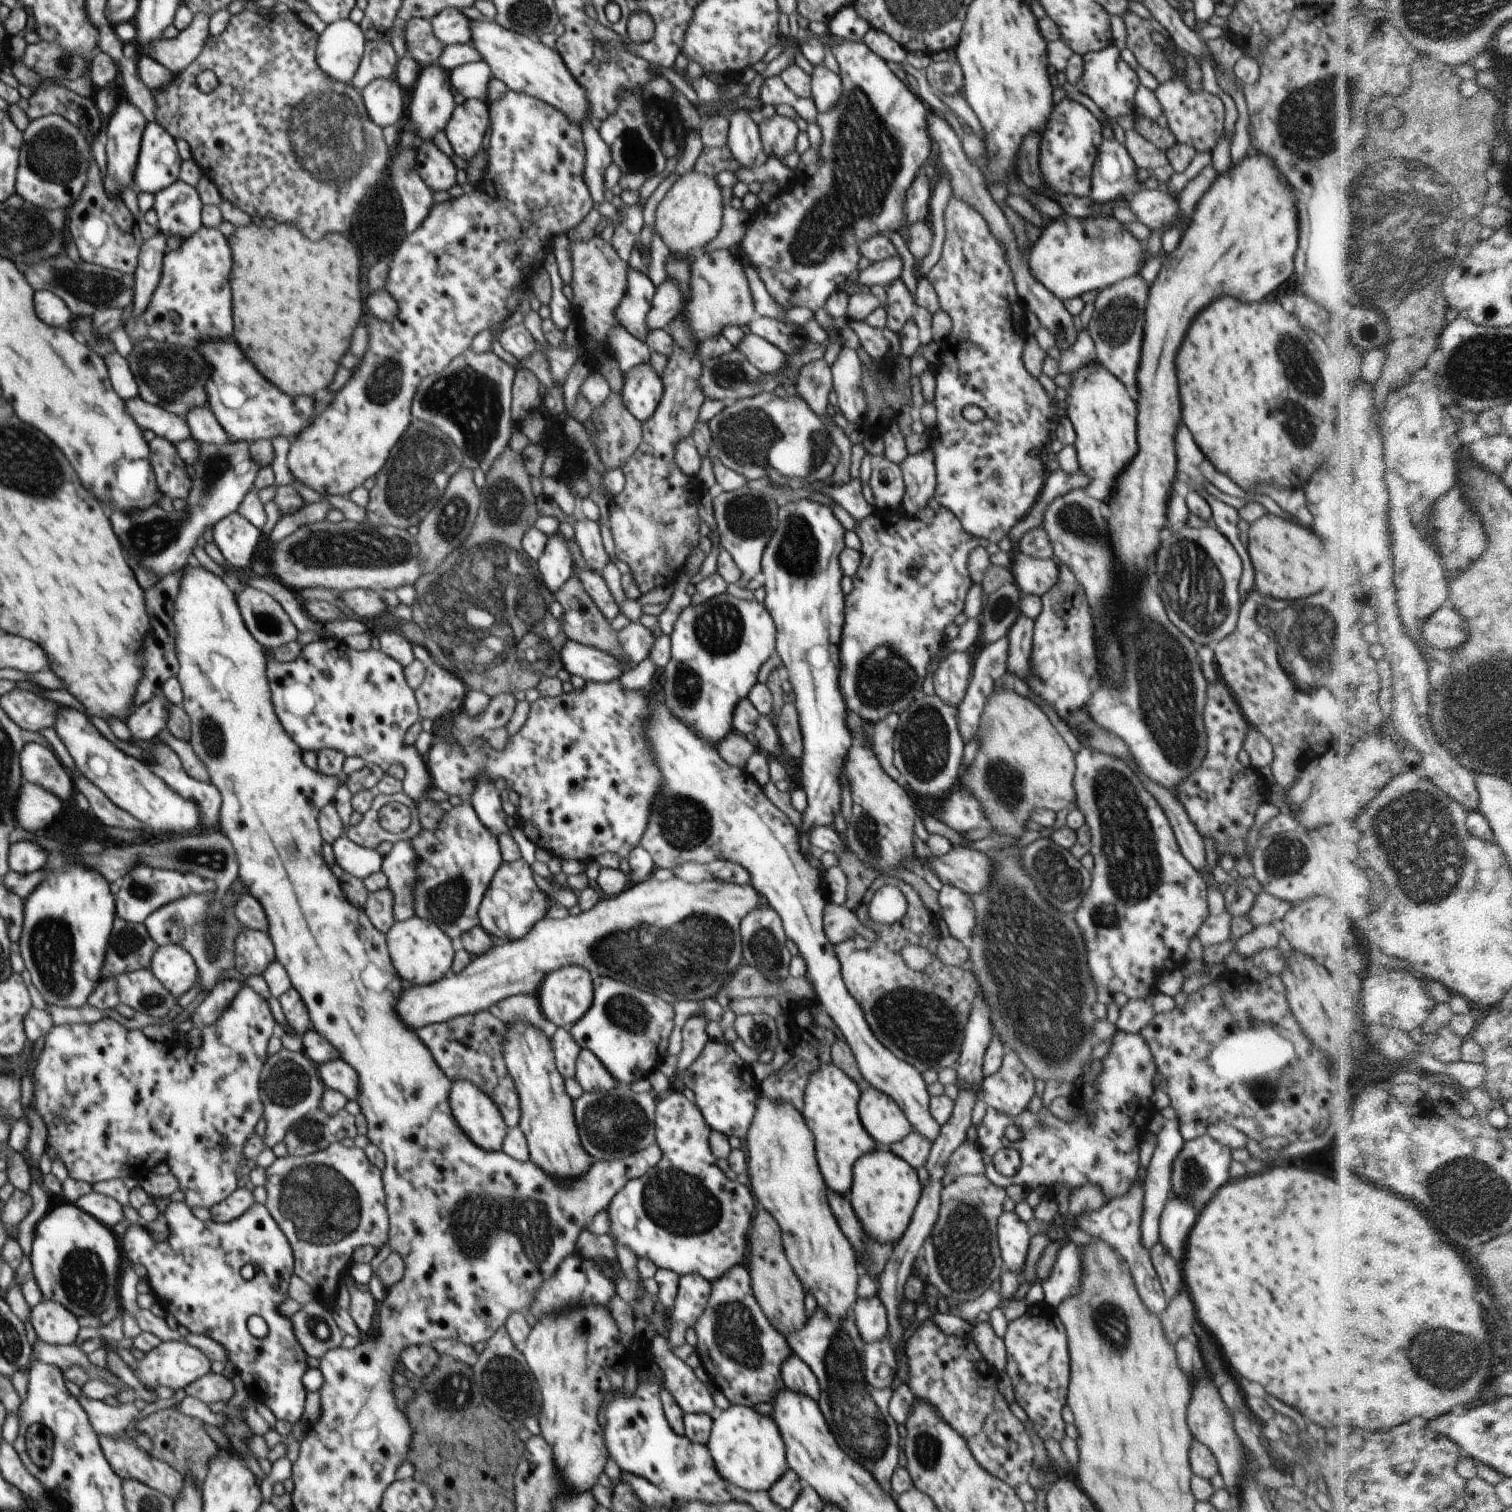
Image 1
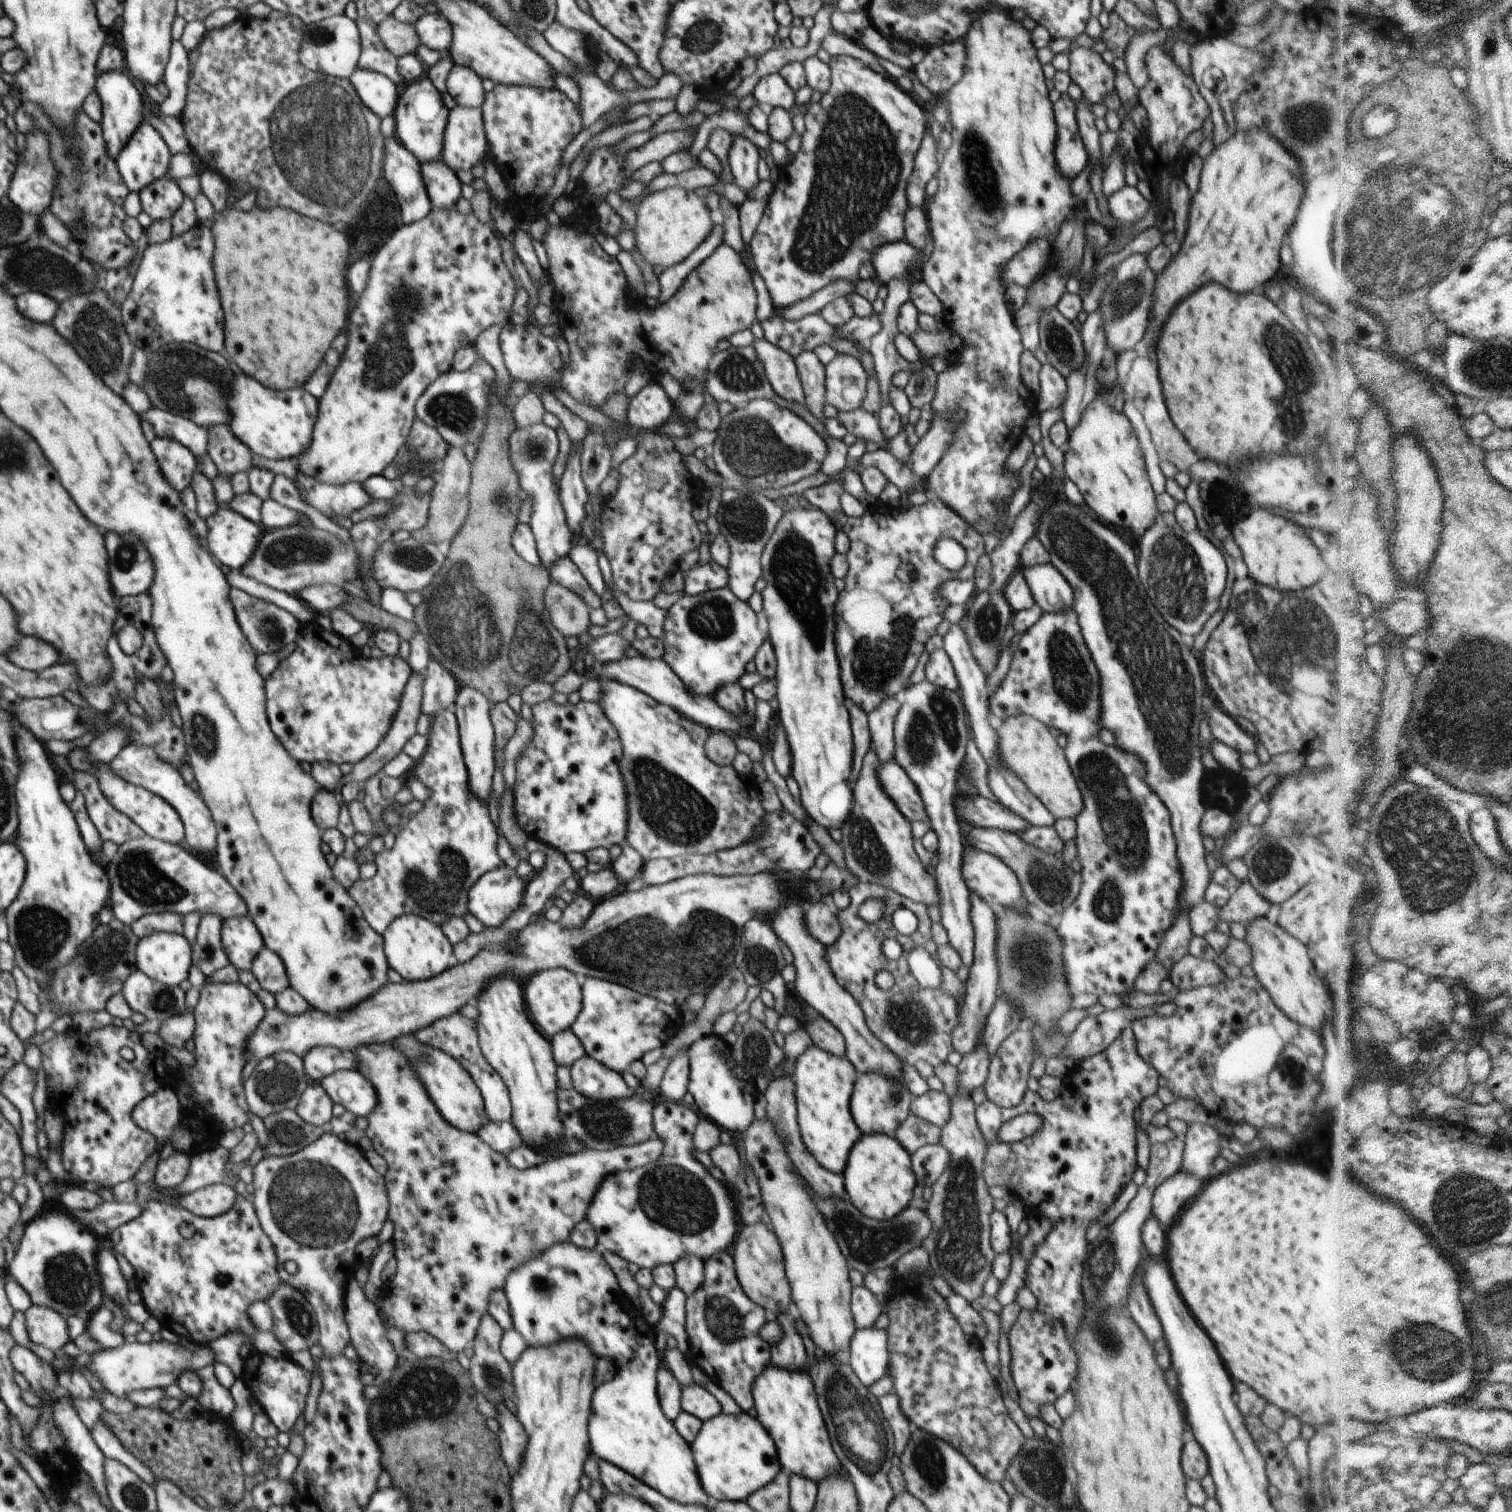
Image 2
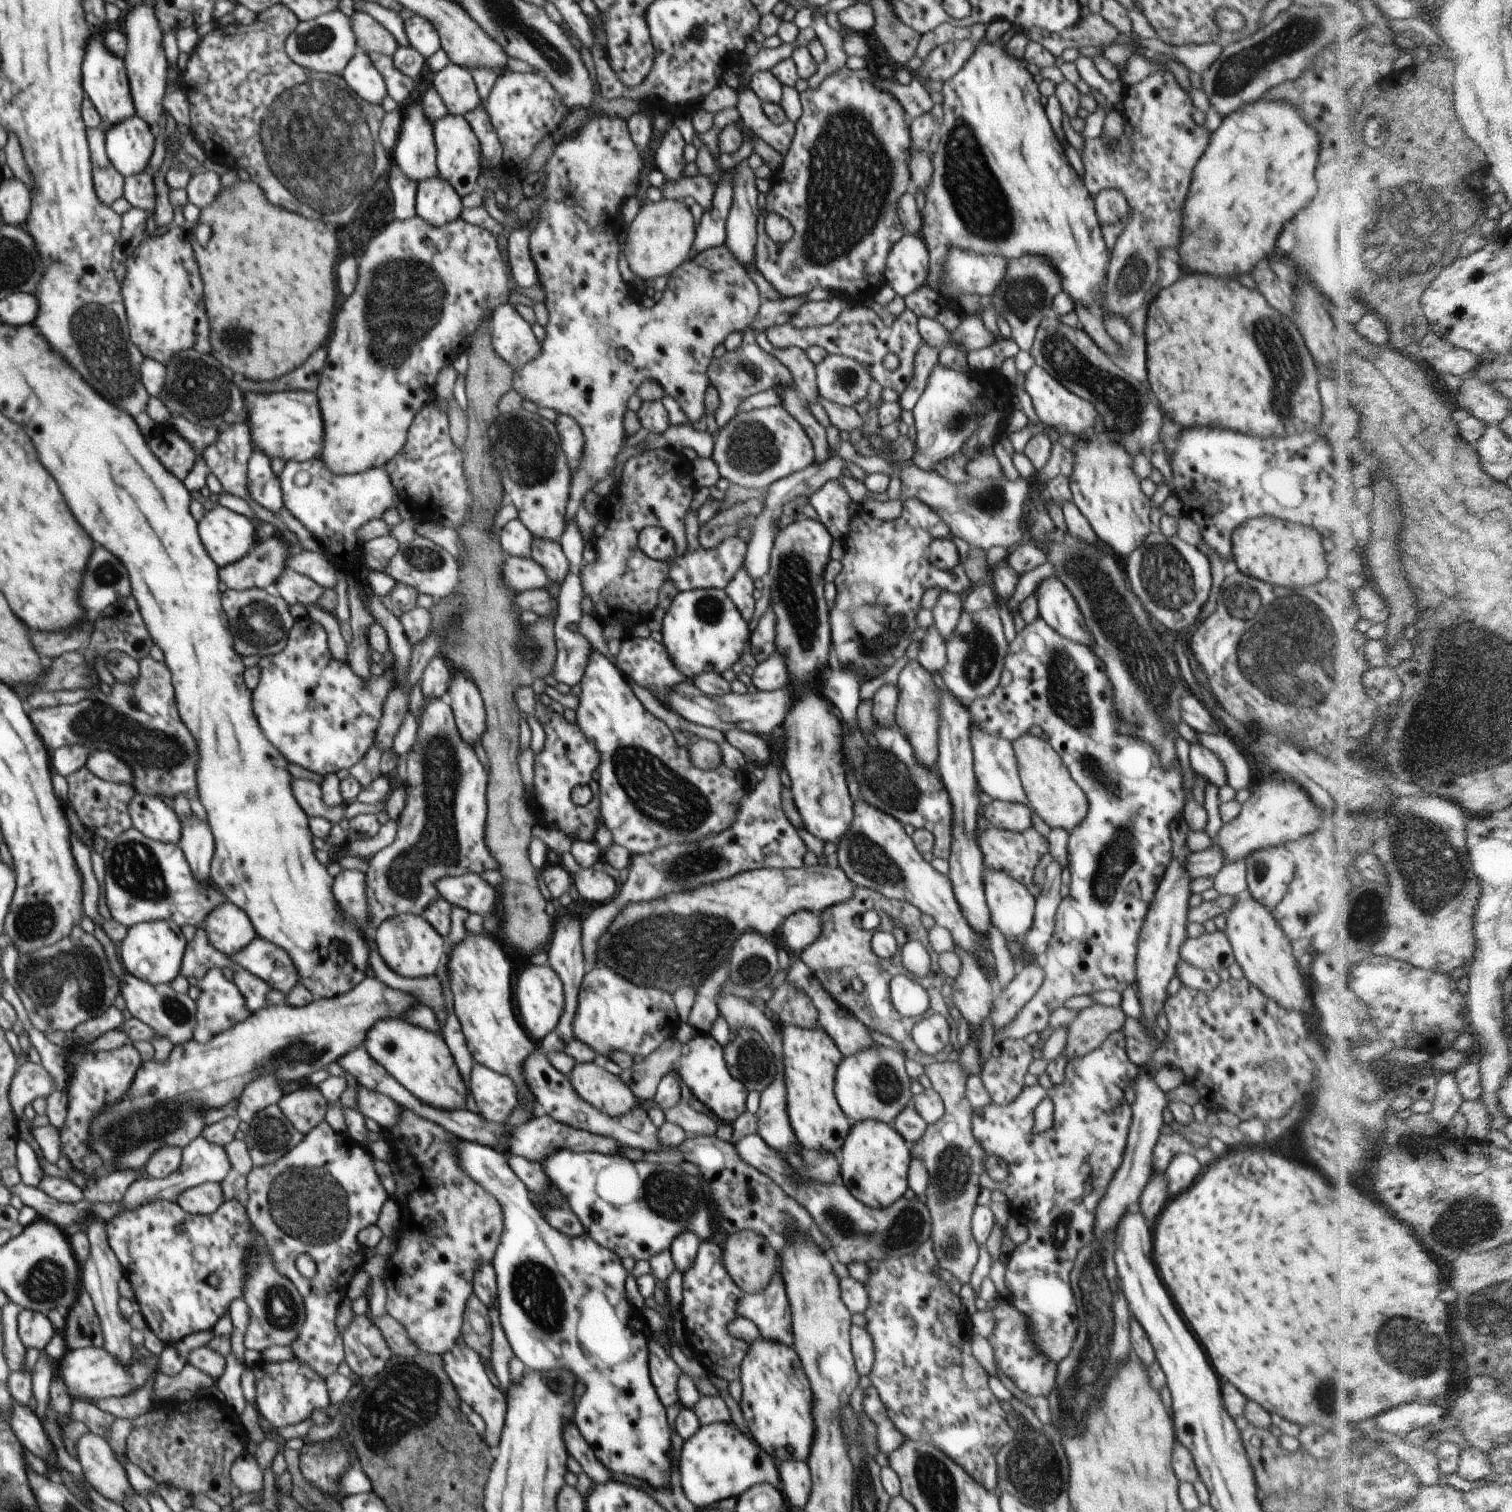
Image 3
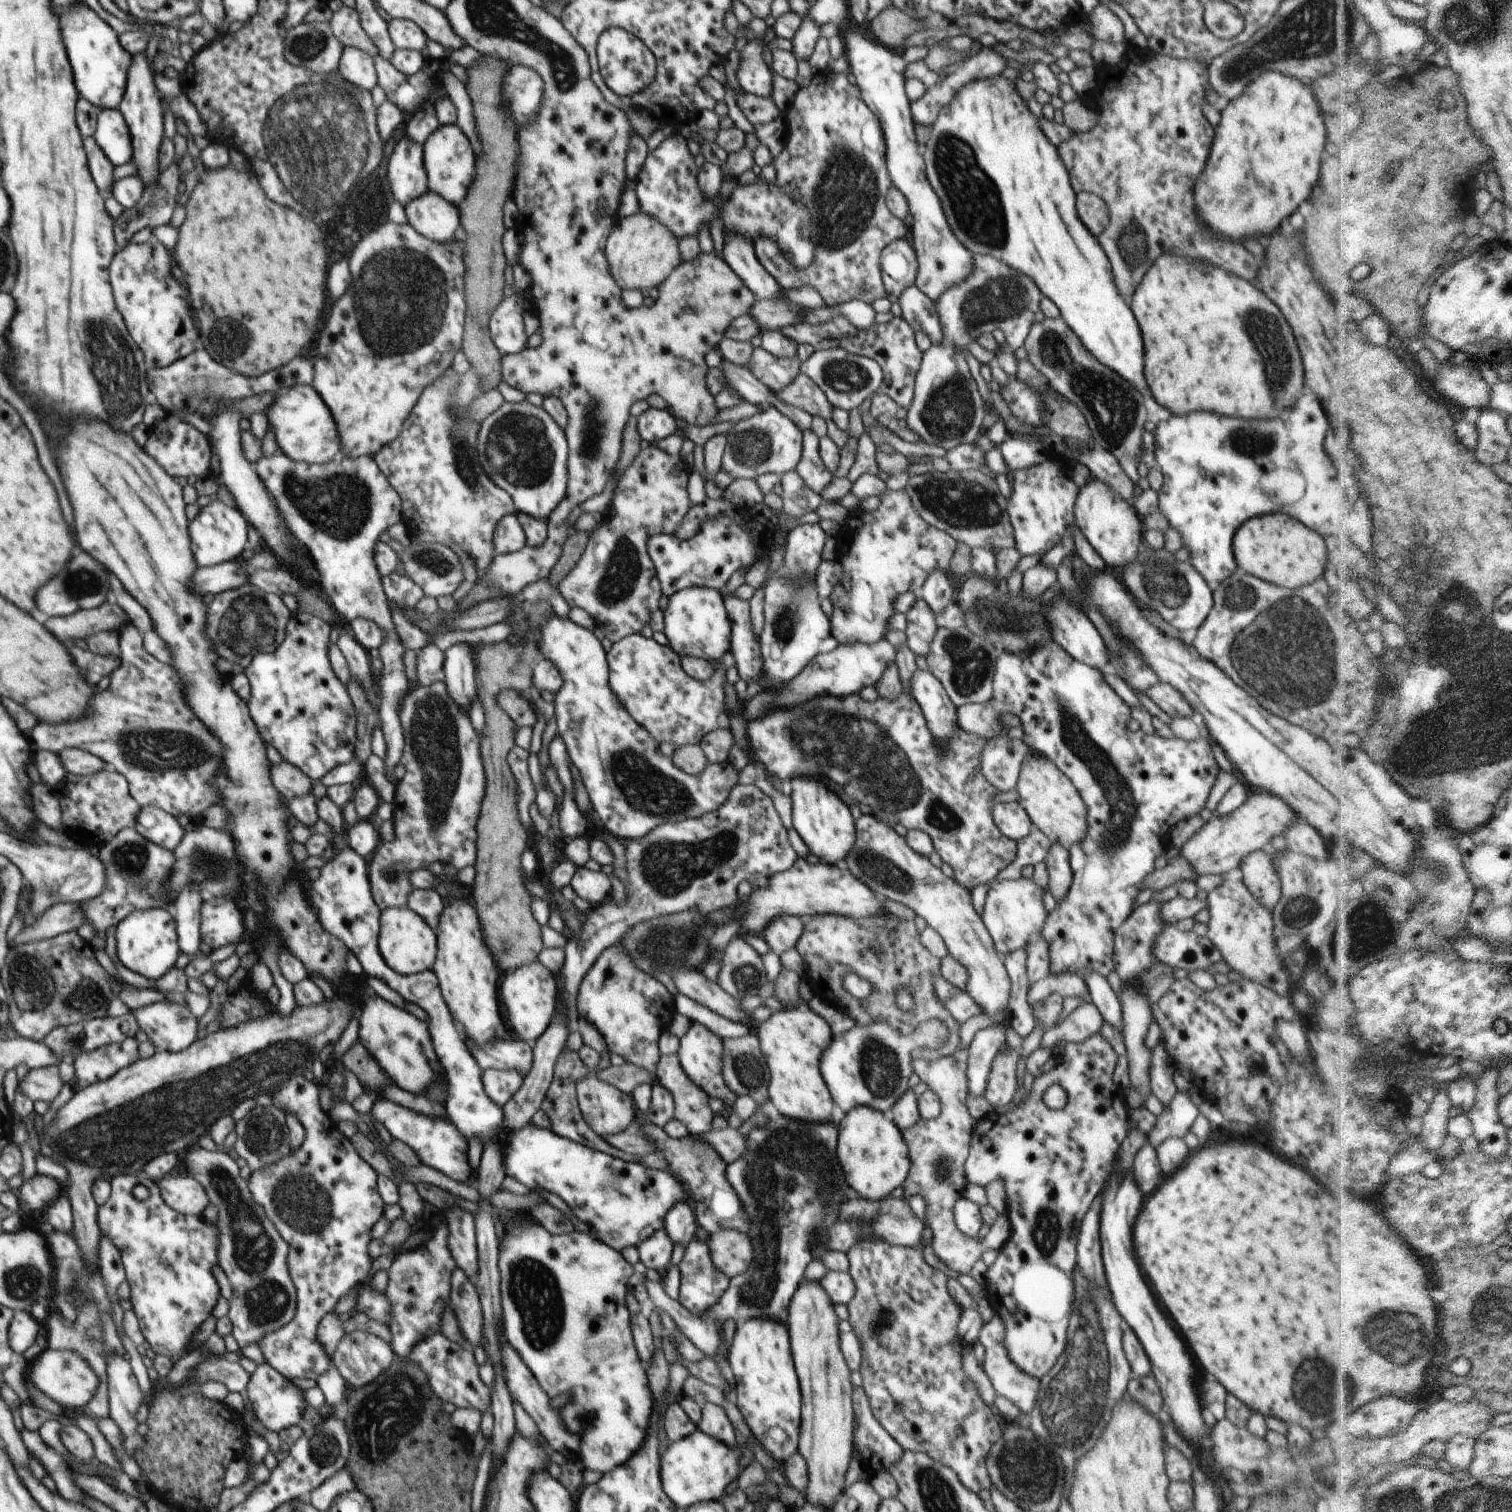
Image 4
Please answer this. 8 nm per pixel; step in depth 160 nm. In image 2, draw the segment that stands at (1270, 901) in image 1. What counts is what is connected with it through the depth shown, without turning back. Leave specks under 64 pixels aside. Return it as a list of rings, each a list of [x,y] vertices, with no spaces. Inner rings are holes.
[[[1249,880],[1231,895],[1230,900],[1219,910],[1219,917],[1229,923],[1249,925],[1266,916],[1270,903],[1252,886]]]

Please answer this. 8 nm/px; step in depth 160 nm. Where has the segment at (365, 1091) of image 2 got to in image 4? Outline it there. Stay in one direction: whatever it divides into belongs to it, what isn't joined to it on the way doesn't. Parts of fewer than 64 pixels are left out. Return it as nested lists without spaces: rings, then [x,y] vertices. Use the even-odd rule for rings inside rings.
[[[384,1098],[374,1099],[369,1115],[382,1122],[393,1138],[398,1138],[413,1148],[420,1162],[426,1166],[460,1182],[477,1182],[478,1170],[472,1169],[468,1163],[468,1141],[451,1122],[418,1114]],[[527,1211],[512,1212],[517,1215],[507,1222],[507,1227],[504,1228],[504,1236],[499,1244],[499,1271],[501,1276],[499,1289],[501,1290],[501,1303],[503,1306],[503,1336],[518,1353],[523,1363],[532,1371],[542,1390],[550,1398],[565,1392],[570,1393],[568,1406],[561,1408],[559,1411],[567,1429],[579,1436],[580,1456],[578,1460],[582,1461],[586,1469],[598,1471],[602,1474],[610,1472],[612,1469],[626,1464],[635,1452],[643,1446],[648,1429],[651,1427],[651,1416],[653,1415],[653,1394],[649,1387],[646,1371],[635,1347],[631,1329],[632,1315],[626,1306],[628,1286],[636,1277],[633,1266],[622,1256],[621,1252],[593,1237],[590,1232],[585,1233],[584,1231],[574,1230],[570,1234],[553,1235],[537,1221],[527,1217],[530,1216]]]

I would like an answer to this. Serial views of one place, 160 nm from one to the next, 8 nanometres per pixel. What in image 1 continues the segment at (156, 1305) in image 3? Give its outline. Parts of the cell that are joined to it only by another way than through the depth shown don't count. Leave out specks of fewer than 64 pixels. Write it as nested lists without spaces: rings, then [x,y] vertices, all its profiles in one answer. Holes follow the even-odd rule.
[[[184,1201],[170,1203],[164,1214],[171,1232],[166,1242],[157,1243],[146,1229],[136,1224],[131,1224],[126,1234],[119,1238],[126,1256],[146,1268],[148,1273],[145,1278],[151,1293],[156,1296],[156,1302],[190,1333],[209,1336],[224,1347],[228,1360],[234,1364],[248,1393],[270,1408],[281,1428],[288,1428],[302,1420],[308,1392],[302,1385],[302,1376],[309,1368],[307,1352],[296,1338],[291,1318],[278,1311],[278,1306],[289,1298],[289,1282],[295,1274],[295,1256],[288,1237],[265,1205],[260,1203],[254,1203],[239,1219],[227,1223],[199,1220]],[[248,1263],[256,1263],[262,1269],[260,1272],[256,1270],[251,1280],[244,1279],[240,1273],[242,1266]],[[253,1314],[262,1316],[266,1321],[269,1331],[264,1338],[254,1337],[248,1331],[246,1322]]]

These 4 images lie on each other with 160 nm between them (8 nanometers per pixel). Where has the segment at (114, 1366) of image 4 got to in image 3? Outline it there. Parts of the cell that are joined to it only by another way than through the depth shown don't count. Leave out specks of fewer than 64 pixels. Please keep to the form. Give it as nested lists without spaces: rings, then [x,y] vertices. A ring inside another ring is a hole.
[[[92,1217],[83,1224],[85,1237],[90,1242],[90,1256],[88,1256],[86,1262],[83,1262],[82,1282],[84,1282],[85,1290],[87,1294],[90,1294],[99,1316],[104,1350],[110,1352],[118,1362],[122,1362],[126,1366],[126,1364],[132,1362],[134,1348],[130,1340],[130,1333],[133,1331],[132,1326],[130,1326],[128,1318],[124,1318],[120,1308],[118,1308],[118,1300],[120,1300],[118,1281],[124,1276],[124,1272],[120,1262],[118,1262],[118,1258],[116,1258],[112,1248],[108,1245],[104,1220]]]

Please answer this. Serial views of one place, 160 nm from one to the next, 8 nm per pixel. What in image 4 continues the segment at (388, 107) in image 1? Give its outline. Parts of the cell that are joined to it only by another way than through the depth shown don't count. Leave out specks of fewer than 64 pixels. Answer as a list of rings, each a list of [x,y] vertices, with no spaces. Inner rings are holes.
[[[343,48],[338,70],[344,79],[362,90],[371,91],[377,84],[373,57],[359,48]]]

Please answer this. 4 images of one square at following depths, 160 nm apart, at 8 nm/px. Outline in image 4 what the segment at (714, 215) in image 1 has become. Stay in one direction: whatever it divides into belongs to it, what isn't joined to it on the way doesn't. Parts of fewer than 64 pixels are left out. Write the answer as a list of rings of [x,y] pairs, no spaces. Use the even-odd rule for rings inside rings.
[[[638,211],[614,225],[606,241],[605,255],[614,280],[624,289],[651,289],[662,284],[665,278],[681,263],[679,240],[665,224],[648,213]]]

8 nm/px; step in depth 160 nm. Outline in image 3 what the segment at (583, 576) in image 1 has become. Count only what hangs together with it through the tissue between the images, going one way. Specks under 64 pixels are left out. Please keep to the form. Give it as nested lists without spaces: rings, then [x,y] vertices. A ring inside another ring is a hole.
[[[533,536],[531,558],[536,560],[548,574],[548,579],[561,584],[568,574],[568,560],[560,547],[560,542],[542,540]]]

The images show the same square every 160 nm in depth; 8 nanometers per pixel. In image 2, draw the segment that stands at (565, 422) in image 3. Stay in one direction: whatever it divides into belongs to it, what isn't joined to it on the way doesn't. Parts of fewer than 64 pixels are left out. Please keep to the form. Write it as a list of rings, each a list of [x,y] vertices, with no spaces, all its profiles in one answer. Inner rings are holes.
[[[580,451],[569,456],[566,470],[559,482],[559,497],[565,512],[571,534],[582,533],[582,526],[587,519],[586,502],[589,501],[589,492],[585,487],[581,475]]]

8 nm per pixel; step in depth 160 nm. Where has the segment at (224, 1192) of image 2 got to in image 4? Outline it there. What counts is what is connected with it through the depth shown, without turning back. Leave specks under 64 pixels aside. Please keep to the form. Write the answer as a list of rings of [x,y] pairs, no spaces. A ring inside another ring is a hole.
[[[180,1174],[166,1175],[157,1182],[166,1204],[183,1215],[202,1215],[211,1202],[202,1184]]]

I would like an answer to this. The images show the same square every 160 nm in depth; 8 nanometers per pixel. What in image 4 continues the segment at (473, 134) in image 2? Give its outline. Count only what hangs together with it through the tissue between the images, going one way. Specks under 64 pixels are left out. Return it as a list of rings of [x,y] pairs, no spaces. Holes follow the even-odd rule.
[[[457,123],[440,125],[423,144],[429,190],[459,207],[477,175],[471,142]]]

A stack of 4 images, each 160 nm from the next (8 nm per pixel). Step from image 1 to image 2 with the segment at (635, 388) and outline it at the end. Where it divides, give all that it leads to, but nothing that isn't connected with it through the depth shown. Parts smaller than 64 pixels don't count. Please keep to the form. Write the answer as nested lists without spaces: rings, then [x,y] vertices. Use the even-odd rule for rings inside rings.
[[[648,383],[629,398],[627,422],[639,429],[658,429],[672,419],[672,400],[658,383]]]

